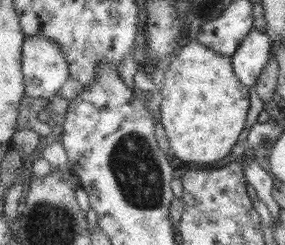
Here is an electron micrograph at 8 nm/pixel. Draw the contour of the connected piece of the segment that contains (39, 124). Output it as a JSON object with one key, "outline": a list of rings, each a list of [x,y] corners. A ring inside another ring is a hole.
{"outline":[[[24,96],[18,108],[18,118],[16,119],[16,131],[30,129],[36,132],[39,137],[47,137],[52,133],[52,127],[45,120],[50,115],[51,101],[44,98]],[[49,108],[49,111],[46,111]]]}

